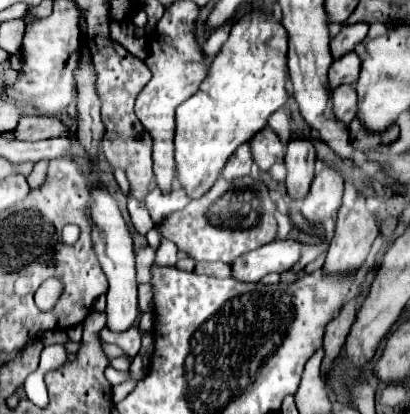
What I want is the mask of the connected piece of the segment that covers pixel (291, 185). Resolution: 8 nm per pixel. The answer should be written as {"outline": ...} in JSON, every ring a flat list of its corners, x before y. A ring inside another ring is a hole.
{"outline":[[303,133,291,137,287,143,287,191,291,199,303,199,313,181,315,167,315,147,311,139]]}

